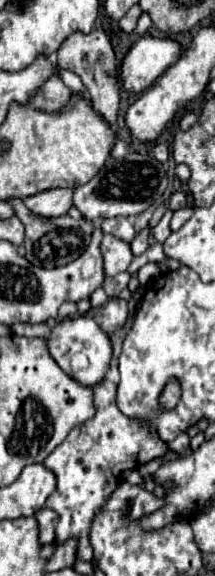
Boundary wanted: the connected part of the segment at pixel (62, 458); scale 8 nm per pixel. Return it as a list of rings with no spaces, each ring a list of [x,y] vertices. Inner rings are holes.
[[[103,380],[101,384],[97,384],[93,388],[95,418],[73,428],[71,434],[67,436],[67,440],[63,444],[59,444],[43,462],[43,466],[49,468],[57,478],[57,488],[45,502],[47,508],[51,508],[59,514],[59,524],[55,528],[55,542],[61,544],[63,540],[69,540],[69,538],[79,540],[77,558],[81,558],[81,560],[93,558],[91,544],[89,544],[91,520],[95,518],[95,512],[99,512],[99,508],[103,508],[103,500],[107,500],[107,496],[119,486],[119,482],[121,482],[119,474],[123,474],[125,470],[135,470],[135,468],[151,462],[153,458],[163,456],[169,450],[169,444],[159,440],[159,436],[155,436],[155,432],[151,432],[151,428],[147,428],[147,424],[139,424],[139,420],[131,420],[129,416],[123,416],[123,412],[119,412],[117,404],[115,404],[115,390],[117,390],[117,386],[111,380]]]

